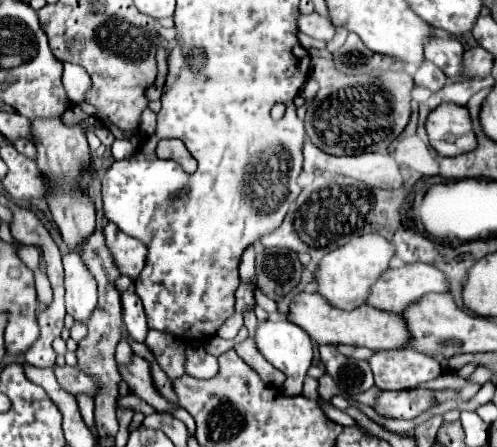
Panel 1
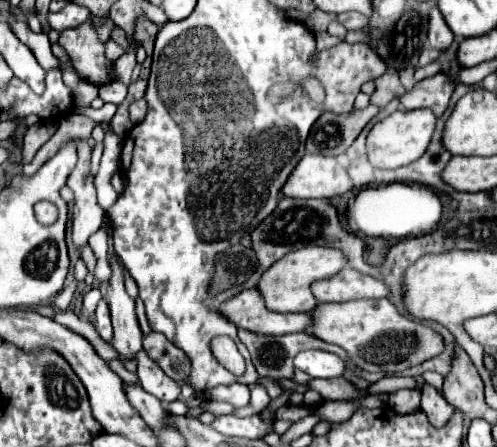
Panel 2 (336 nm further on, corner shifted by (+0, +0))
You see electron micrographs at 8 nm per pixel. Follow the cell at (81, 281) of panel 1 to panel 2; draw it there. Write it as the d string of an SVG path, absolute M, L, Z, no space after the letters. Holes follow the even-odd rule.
M86 141L78 143L78 163L68 177L68 187L74 191L74 221L72 221L72 239L76 247L82 247L88 237L98 231L104 221L104 209L96 201L94 175L90 173L90 155L92 147Z

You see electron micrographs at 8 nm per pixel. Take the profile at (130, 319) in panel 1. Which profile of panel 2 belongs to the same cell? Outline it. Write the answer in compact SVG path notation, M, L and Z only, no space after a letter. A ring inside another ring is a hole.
M144 351L138 353L136 361L138 361L138 381L144 387L144 391L158 397L164 405L180 397L180 383L164 375L164 371L160 371L160 367Z

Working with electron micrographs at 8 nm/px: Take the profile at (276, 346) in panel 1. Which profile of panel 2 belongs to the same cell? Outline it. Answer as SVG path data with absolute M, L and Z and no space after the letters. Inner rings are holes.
M302 351L296 355L294 365L302 371L306 371L310 377L320 377L320 379L328 379L328 377L342 377L346 371L346 363L336 357L334 353L328 351Z

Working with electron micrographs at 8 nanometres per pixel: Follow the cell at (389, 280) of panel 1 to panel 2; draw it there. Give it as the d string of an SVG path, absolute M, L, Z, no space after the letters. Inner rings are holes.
M344 267L344 271L338 271L338 275L316 281L312 285L312 293L316 295L318 303L344 303L352 299L380 299L388 295L388 289L382 281Z

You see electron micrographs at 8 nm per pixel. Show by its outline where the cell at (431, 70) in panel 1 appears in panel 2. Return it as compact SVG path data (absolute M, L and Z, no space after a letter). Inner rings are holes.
M434 5L430 11L430 29L428 29L428 41L436 49L446 49L454 41L454 35L450 27L444 23L444 17L440 15L440 9Z

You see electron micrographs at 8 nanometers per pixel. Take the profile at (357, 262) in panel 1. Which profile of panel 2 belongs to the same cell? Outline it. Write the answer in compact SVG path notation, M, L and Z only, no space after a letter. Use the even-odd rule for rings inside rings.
M304 247L298 251L292 251L284 255L278 263L268 267L256 289L262 293L264 303L270 311L310 311L316 305L314 295L310 293L310 283L316 279L326 279L330 275L336 275L342 267L346 267L346 257L338 249L330 247Z

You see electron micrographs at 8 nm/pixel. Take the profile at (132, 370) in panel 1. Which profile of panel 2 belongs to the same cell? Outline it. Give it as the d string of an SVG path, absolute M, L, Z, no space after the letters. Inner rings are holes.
M102 299L96 307L96 315L94 315L94 327L98 331L98 335L104 341L112 339L112 323L110 323L110 311L108 311L108 303L106 299Z

